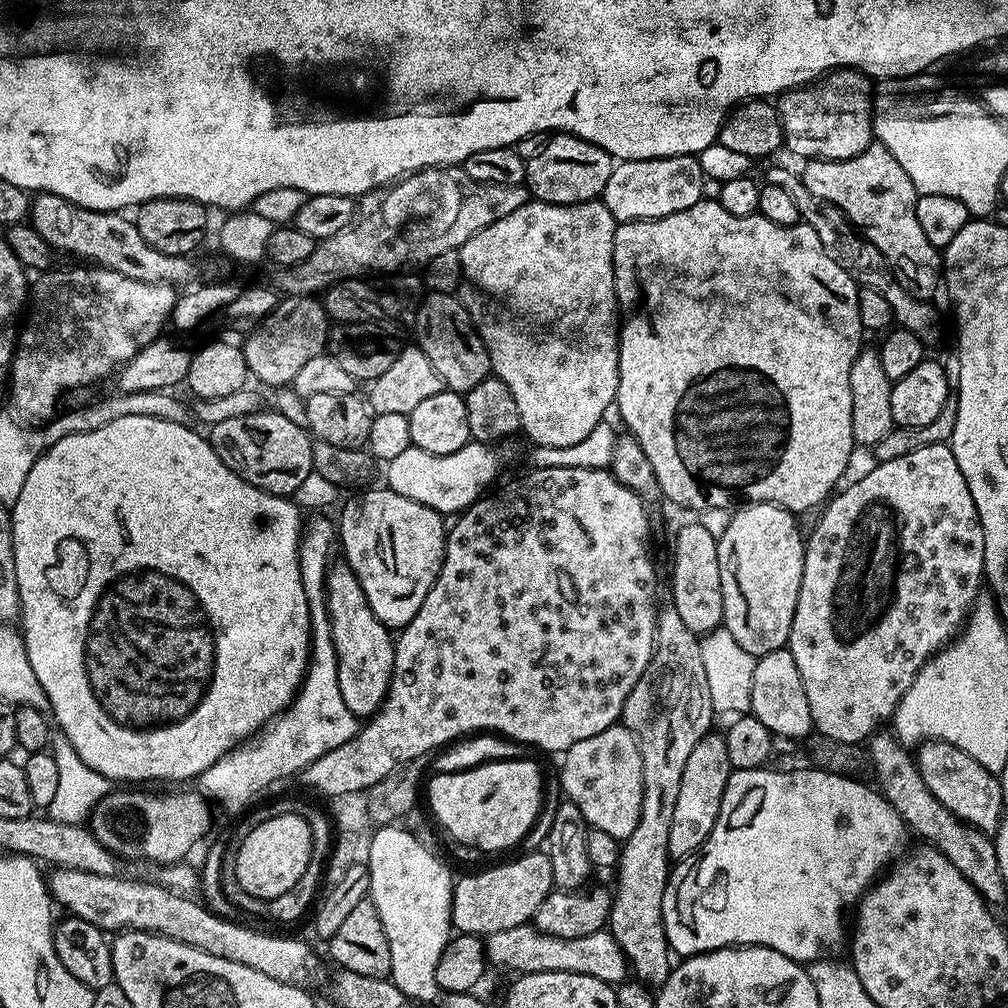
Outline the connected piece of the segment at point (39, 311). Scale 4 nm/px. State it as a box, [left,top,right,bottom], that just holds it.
[8,266,177,426]

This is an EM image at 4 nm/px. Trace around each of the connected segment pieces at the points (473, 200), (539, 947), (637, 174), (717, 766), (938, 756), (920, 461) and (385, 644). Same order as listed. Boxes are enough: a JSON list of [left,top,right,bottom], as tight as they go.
[[376,165,532,268],[486,923,629,986],[603,156,705,222],[668,730,733,862],[914,739,1006,834],[787,443,984,744],[324,562,396,718]]

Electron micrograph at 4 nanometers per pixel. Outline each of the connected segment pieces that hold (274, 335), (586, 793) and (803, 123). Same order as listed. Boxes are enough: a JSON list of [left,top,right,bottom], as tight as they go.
[[242,295,330,388],[560,727,641,841],[775,68,874,161]]

